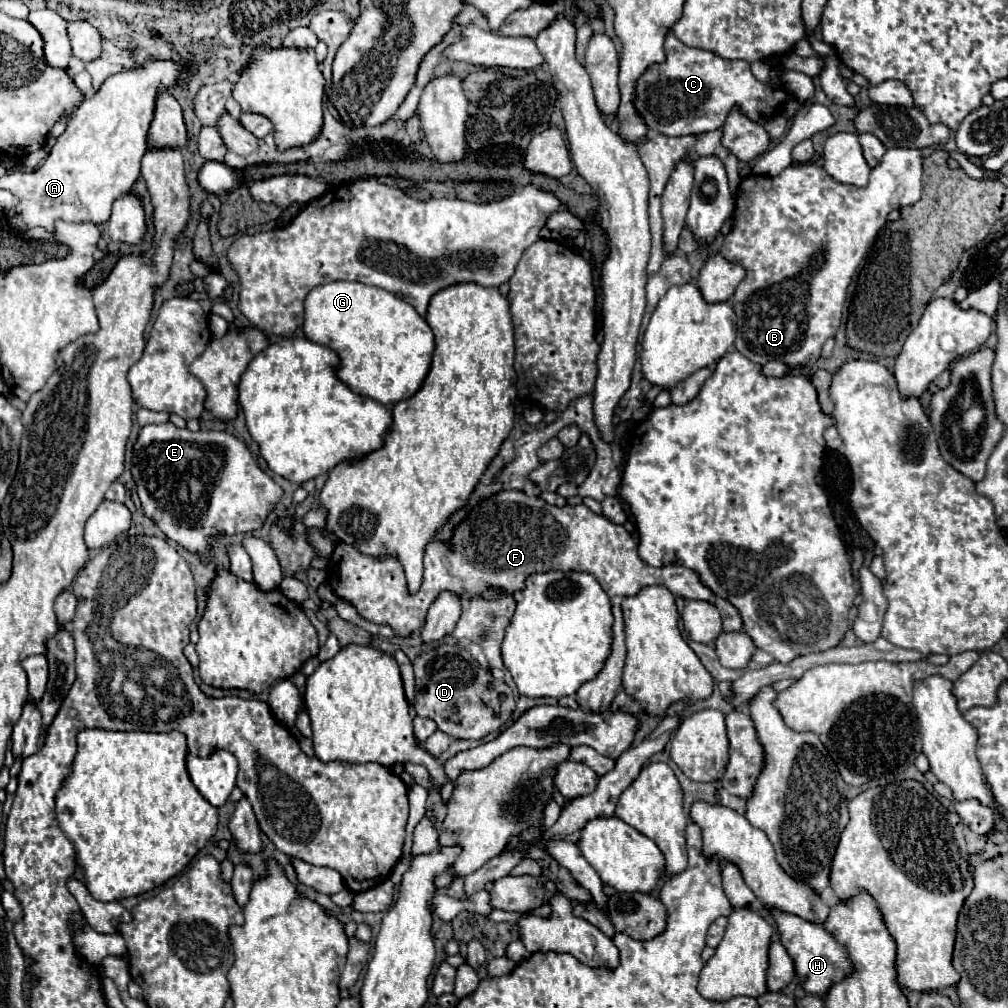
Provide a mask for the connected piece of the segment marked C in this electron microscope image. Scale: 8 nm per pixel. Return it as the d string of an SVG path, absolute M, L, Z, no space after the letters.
M673 32L665 38L665 64L651 66L637 80L635 108L651 130L667 136L705 134L723 126L729 110L739 104L751 120L761 120L769 114L781 114L793 98L781 82L759 82L747 62L725 60L703 48L685 46Z

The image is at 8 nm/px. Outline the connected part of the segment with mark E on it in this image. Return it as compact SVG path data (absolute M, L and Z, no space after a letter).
M169 422L147 424L141 428L139 438L133 446L131 472L145 516L153 518L157 526L165 532L165 536L173 542L181 544L191 552L203 554L203 560L207 560L209 536L215 536L217 532L247 534L257 530L283 494L283 490L257 466L257 460L247 450L245 442L241 442L239 438L215 430L191 432L187 428L177 428Z

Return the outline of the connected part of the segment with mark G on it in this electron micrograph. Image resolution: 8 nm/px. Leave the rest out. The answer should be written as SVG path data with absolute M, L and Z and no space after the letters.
M329 282L313 288L305 300L303 330L309 340L329 346L339 354L341 364L337 368L337 376L351 390L367 398L373 398L381 404L395 404L411 398L421 388L435 350L433 330L409 302L405 302L401 296L393 292L387 292L377 286L367 286L361 282Z

